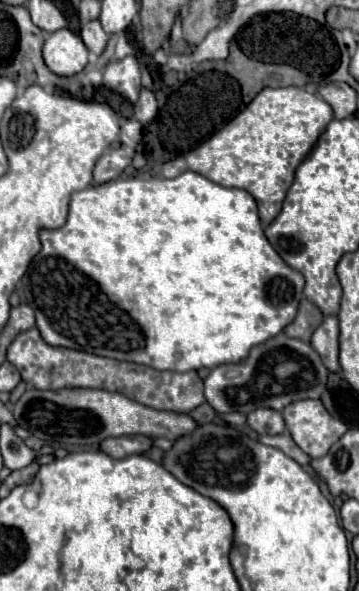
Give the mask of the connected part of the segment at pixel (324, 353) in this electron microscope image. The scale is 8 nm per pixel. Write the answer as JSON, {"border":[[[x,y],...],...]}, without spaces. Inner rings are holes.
{"border":[[[324,316],[320,326],[312,332],[310,346],[320,354],[322,362],[330,372],[338,372],[338,318],[336,316]]]}

